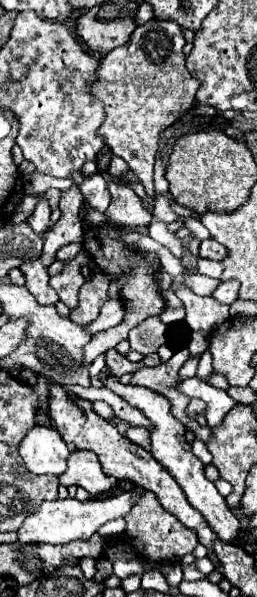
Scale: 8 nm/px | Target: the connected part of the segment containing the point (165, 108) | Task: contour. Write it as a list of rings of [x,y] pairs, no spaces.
[[[150,19],[148,23],[136,27],[126,45],[116,47],[114,51],[110,51],[100,59],[100,65],[96,69],[96,83],[90,85],[92,95],[96,95],[96,99],[102,99],[106,113],[106,119],[98,129],[98,135],[104,137],[106,145],[112,149],[114,155],[122,157],[128,163],[128,167],[138,175],[138,179],[142,181],[144,189],[152,199],[154,199],[154,183],[152,183],[154,155],[158,151],[160,133],[172,127],[182,115],[186,115],[194,107],[196,91],[200,87],[200,81],[186,71],[186,57],[182,53],[184,45],[186,41],[178,23]]]

